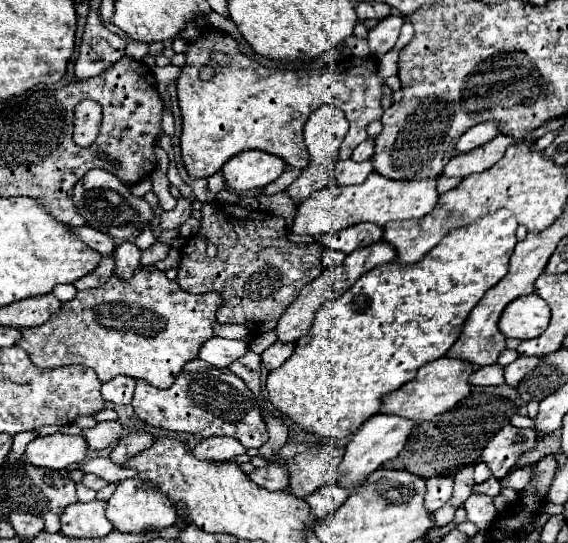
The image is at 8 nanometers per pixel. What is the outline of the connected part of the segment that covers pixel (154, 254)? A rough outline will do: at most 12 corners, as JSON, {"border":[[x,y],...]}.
{"border":[[156,241],[142,251],[142,265],[156,265],[166,259],[170,245]]}

